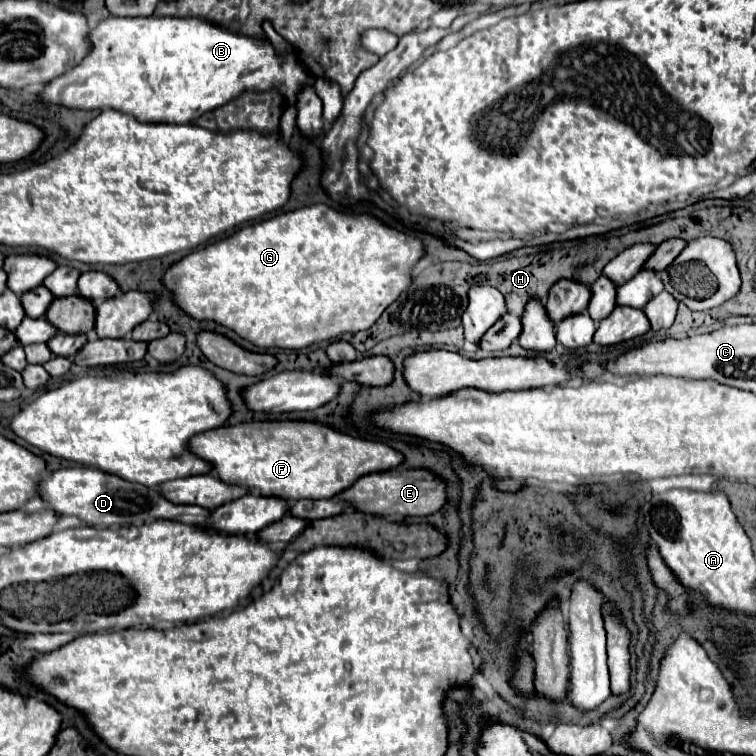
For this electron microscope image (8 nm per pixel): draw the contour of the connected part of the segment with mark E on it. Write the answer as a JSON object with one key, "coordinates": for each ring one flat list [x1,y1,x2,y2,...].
{"coordinates":[[392,469,392,471,380,471,364,475,340,493,340,499,350,501,358,511,364,513,376,513,380,517,406,517,406,515,432,515,440,511,448,501,448,483,440,477,436,477,428,469]]}

